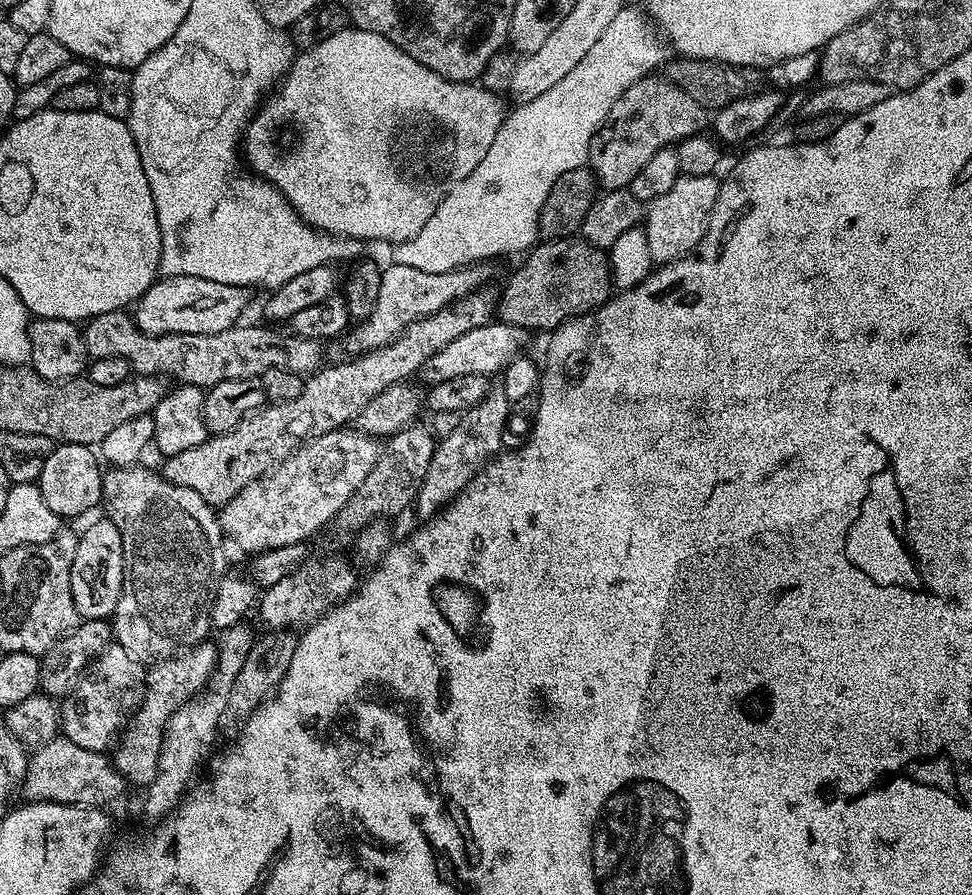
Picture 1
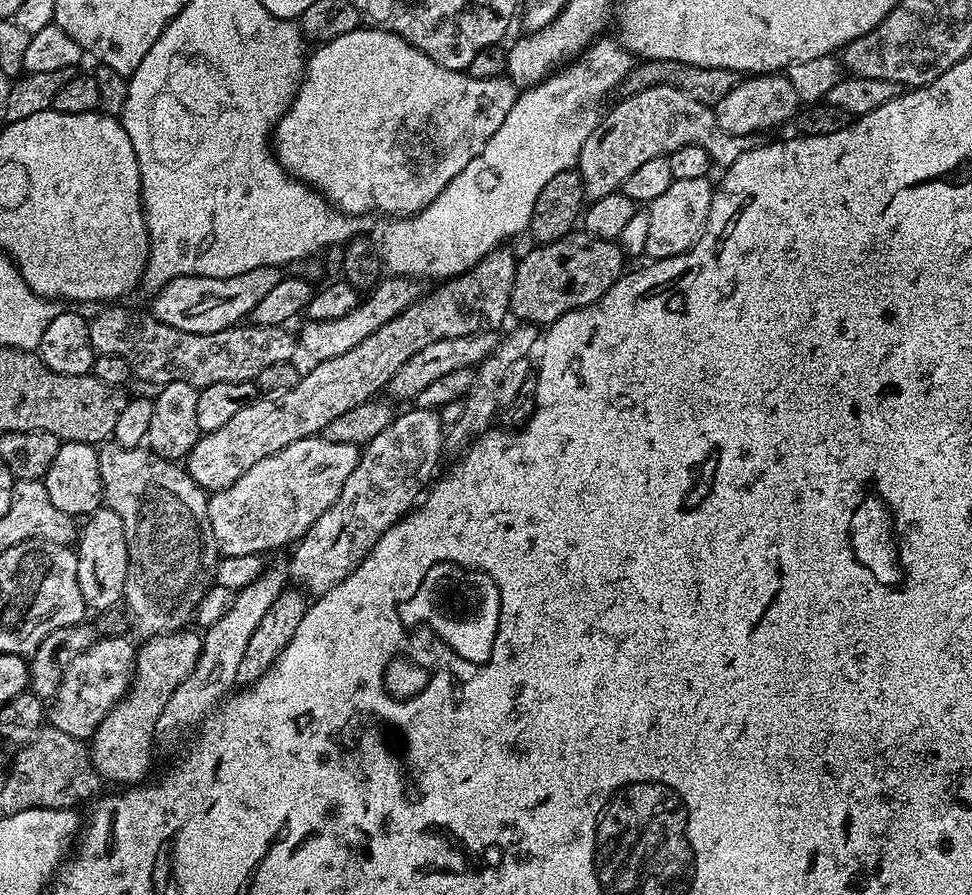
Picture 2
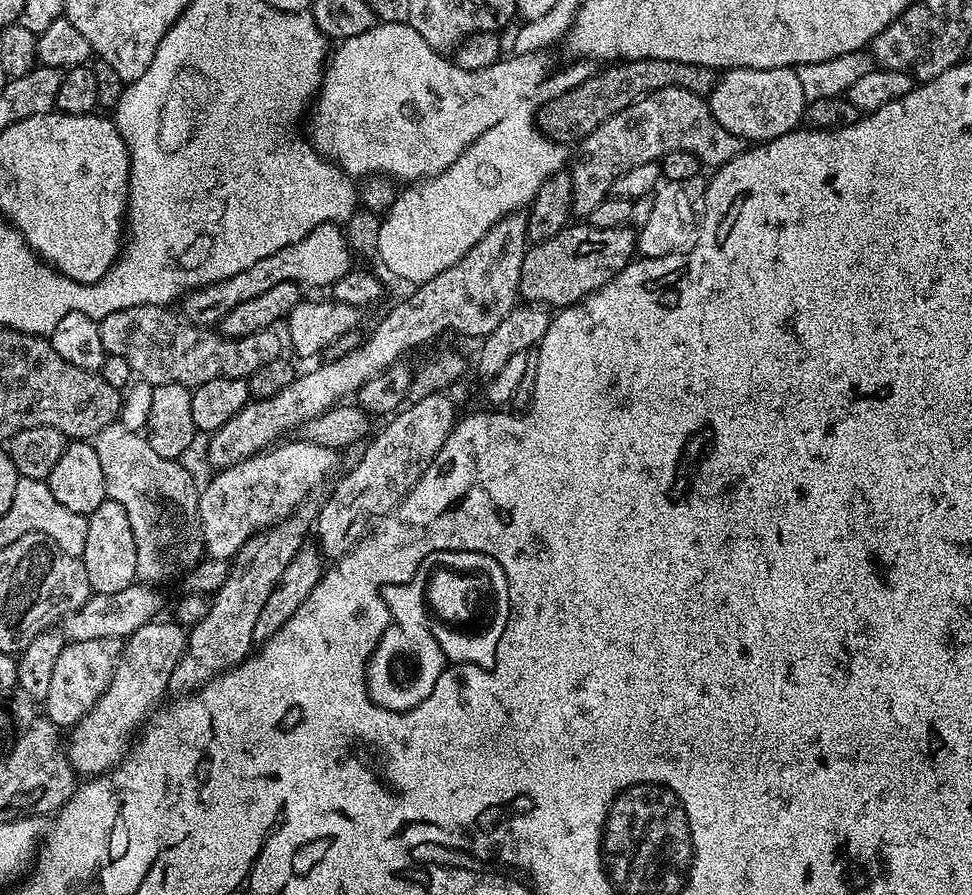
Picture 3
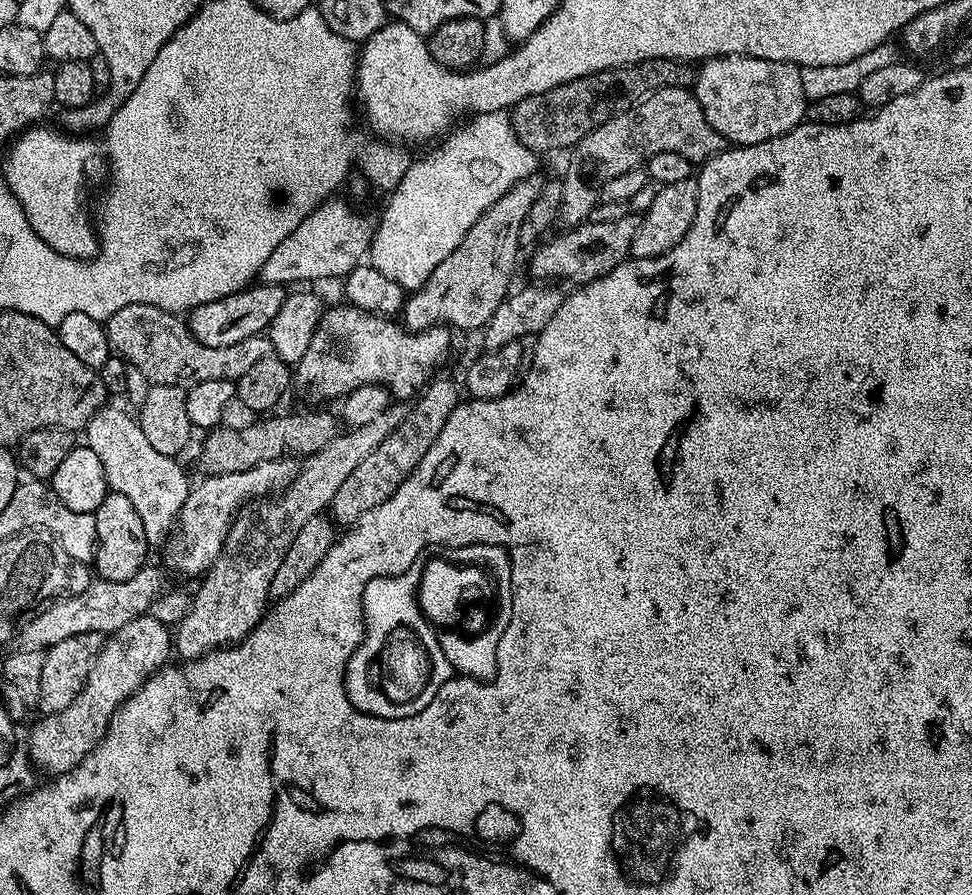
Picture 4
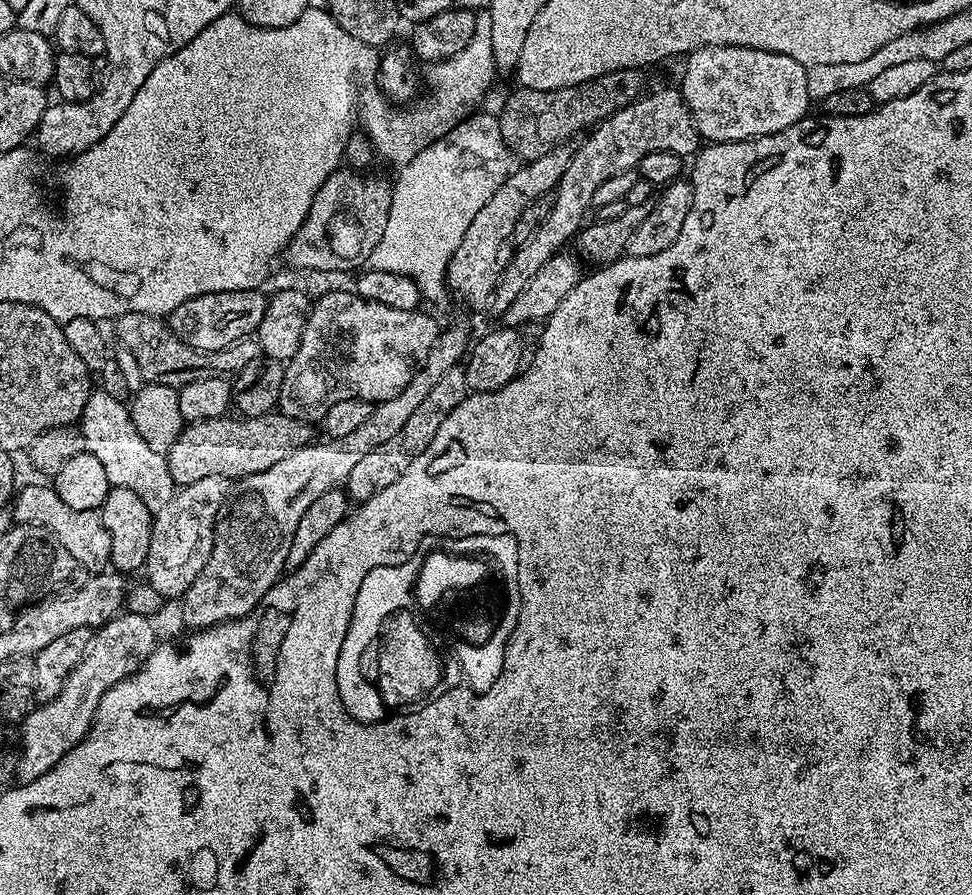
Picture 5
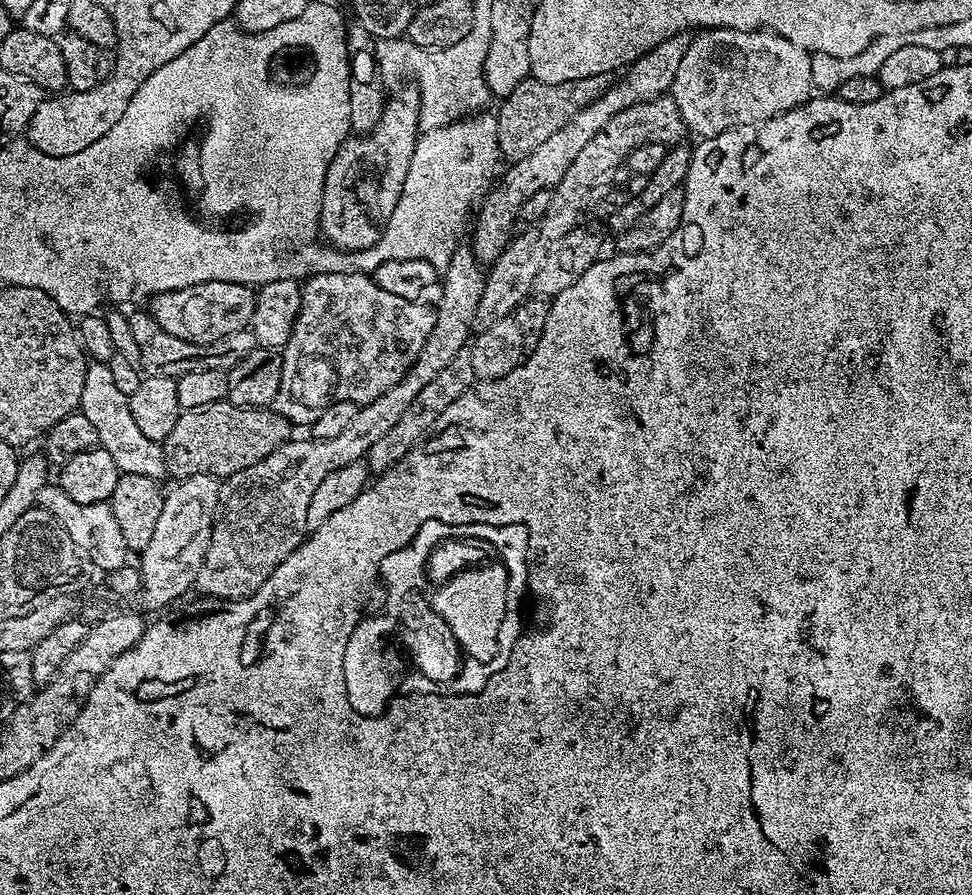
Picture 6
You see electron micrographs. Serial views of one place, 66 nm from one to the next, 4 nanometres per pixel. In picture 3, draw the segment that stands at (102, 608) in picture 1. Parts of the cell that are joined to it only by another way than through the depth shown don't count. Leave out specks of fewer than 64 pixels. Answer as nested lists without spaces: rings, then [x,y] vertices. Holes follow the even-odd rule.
[[[106,499],[102,502],[102,506],[98,506],[98,510],[94,510],[88,517],[88,530],[86,532],[86,546],[84,547],[84,569],[86,570],[86,578],[90,582],[93,593],[95,594],[118,594],[118,590],[126,590],[126,586],[130,586],[137,579],[136,567],[138,566],[138,550],[134,544],[134,530],[130,528],[130,518],[126,516],[126,510],[122,506],[118,506],[118,502]]]

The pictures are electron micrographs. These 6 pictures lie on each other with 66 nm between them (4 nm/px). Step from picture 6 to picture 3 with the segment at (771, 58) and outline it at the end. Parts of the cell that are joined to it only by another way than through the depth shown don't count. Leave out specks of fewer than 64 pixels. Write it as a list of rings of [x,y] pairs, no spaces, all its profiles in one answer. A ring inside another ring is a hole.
[[[795,68],[727,69],[706,99],[720,125],[746,142],[773,140],[797,131],[804,118],[806,103]]]

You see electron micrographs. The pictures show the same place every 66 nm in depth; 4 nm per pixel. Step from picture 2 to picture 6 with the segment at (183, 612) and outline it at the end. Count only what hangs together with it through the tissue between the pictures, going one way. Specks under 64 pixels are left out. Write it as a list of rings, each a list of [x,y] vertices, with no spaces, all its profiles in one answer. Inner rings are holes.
[[[92,362],[85,367],[82,398],[80,399],[78,409],[79,415],[86,417],[90,422],[90,426],[96,432],[99,447],[110,454],[110,458],[114,460],[117,469],[119,469],[121,473],[129,476],[159,477],[159,472],[163,473],[165,471],[161,445],[146,438],[146,436],[134,426],[134,420],[130,418],[127,395],[124,390],[121,391],[119,386],[114,384],[112,372],[108,367],[109,365],[104,362]]]

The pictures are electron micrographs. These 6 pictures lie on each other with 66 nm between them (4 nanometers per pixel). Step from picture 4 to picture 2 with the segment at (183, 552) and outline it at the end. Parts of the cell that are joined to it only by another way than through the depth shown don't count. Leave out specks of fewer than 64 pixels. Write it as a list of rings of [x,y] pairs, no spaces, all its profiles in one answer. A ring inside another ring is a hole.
[[[323,435],[307,436],[298,442],[290,442],[282,450],[270,454],[270,458],[262,458],[262,462],[250,466],[238,482],[226,486],[220,492],[214,492],[208,498],[208,517],[212,520],[212,529],[216,539],[216,547],[224,556],[267,554],[271,548],[280,548],[283,544],[291,545],[334,506],[338,494],[342,494],[342,486],[346,486],[346,478],[354,474],[354,466],[358,466],[361,449],[346,442],[330,442]]]

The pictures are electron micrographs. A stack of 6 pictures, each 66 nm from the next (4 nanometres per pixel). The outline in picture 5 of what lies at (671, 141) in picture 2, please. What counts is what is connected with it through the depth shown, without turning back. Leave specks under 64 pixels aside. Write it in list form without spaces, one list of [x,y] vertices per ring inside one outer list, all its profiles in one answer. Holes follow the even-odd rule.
[[[675,87],[664,88],[653,96],[648,95],[641,95],[630,106],[619,108],[615,114],[601,120],[583,137],[585,140],[581,142],[580,149],[577,147],[573,151],[562,178],[555,186],[550,214],[546,214],[542,226],[538,226],[538,230],[534,230],[530,238],[519,241],[512,257],[508,259],[506,270],[502,270],[494,286],[492,297],[488,299],[487,311],[492,311],[496,318],[503,317],[514,298],[518,298],[518,294],[522,294],[522,290],[530,286],[530,278],[534,278],[534,274],[538,274],[538,270],[546,266],[551,256],[561,251],[560,247],[572,235],[573,239],[584,228],[584,215],[592,208],[594,190],[598,190],[598,186],[602,186],[606,178],[633,171],[640,160],[646,158],[646,154],[654,154],[654,150],[670,150],[681,158],[692,158],[699,153],[702,137],[691,110],[686,106],[684,95]]]

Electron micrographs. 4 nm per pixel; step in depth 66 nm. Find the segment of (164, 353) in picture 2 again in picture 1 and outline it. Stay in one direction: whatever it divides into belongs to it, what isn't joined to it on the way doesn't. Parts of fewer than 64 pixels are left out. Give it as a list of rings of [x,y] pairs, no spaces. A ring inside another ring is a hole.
[[[121,310],[118,312],[107,312],[106,314],[98,314],[95,318],[87,321],[83,325],[82,331],[84,334],[84,341],[86,342],[86,350],[88,351],[89,357],[92,360],[97,360],[98,358],[126,358],[126,362],[130,362],[133,373],[138,376],[158,376],[161,378],[169,378],[168,376],[173,376],[173,381],[182,384],[193,384],[199,388],[205,390],[213,388],[218,382],[223,380],[229,380],[230,378],[250,378],[251,380],[263,377],[266,370],[274,370],[275,368],[281,368],[282,370],[290,370],[291,372],[297,372],[299,376],[307,377],[309,374],[317,371],[321,367],[324,352],[322,349],[321,341],[311,340],[305,336],[297,336],[291,331],[285,330],[285,332],[275,332],[272,328],[259,328],[256,324],[244,324],[241,323],[235,328],[227,328],[222,330],[218,334],[162,334],[161,336],[151,336],[146,334],[139,326],[136,325],[135,319],[127,311]]]

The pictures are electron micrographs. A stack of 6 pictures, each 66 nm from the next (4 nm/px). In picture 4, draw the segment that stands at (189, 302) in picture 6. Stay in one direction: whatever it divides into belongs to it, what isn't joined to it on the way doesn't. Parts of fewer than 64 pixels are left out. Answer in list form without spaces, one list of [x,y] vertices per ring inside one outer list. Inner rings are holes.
[[[256,282],[226,298],[218,298],[192,309],[187,313],[186,323],[194,338],[198,338],[204,346],[234,346],[234,342],[267,333],[278,310],[282,310],[285,295],[285,285]]]

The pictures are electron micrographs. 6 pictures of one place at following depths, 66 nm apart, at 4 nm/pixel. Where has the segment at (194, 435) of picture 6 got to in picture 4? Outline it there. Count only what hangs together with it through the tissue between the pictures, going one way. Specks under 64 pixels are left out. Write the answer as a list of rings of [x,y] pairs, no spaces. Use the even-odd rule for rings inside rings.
[[[292,412],[289,416],[269,415],[260,418],[257,424],[248,424],[245,428],[221,426],[211,429],[204,440],[204,449],[200,452],[200,464],[205,473],[221,476],[231,472],[250,470],[262,462],[283,460],[285,458],[307,458],[320,452],[334,438],[341,435],[342,424],[337,413],[332,412]]]

